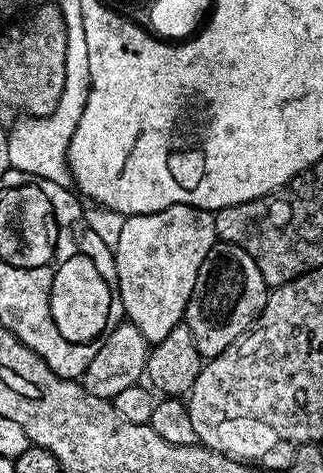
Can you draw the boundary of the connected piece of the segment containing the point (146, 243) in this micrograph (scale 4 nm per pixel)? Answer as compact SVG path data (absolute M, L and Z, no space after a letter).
M183 203L154 214L127 216L117 245L112 249L114 264L123 314L140 329L147 344L153 345L164 340L178 323L183 322L187 301L191 299L196 277L199 276L200 265L217 242L213 212L185 206Z

